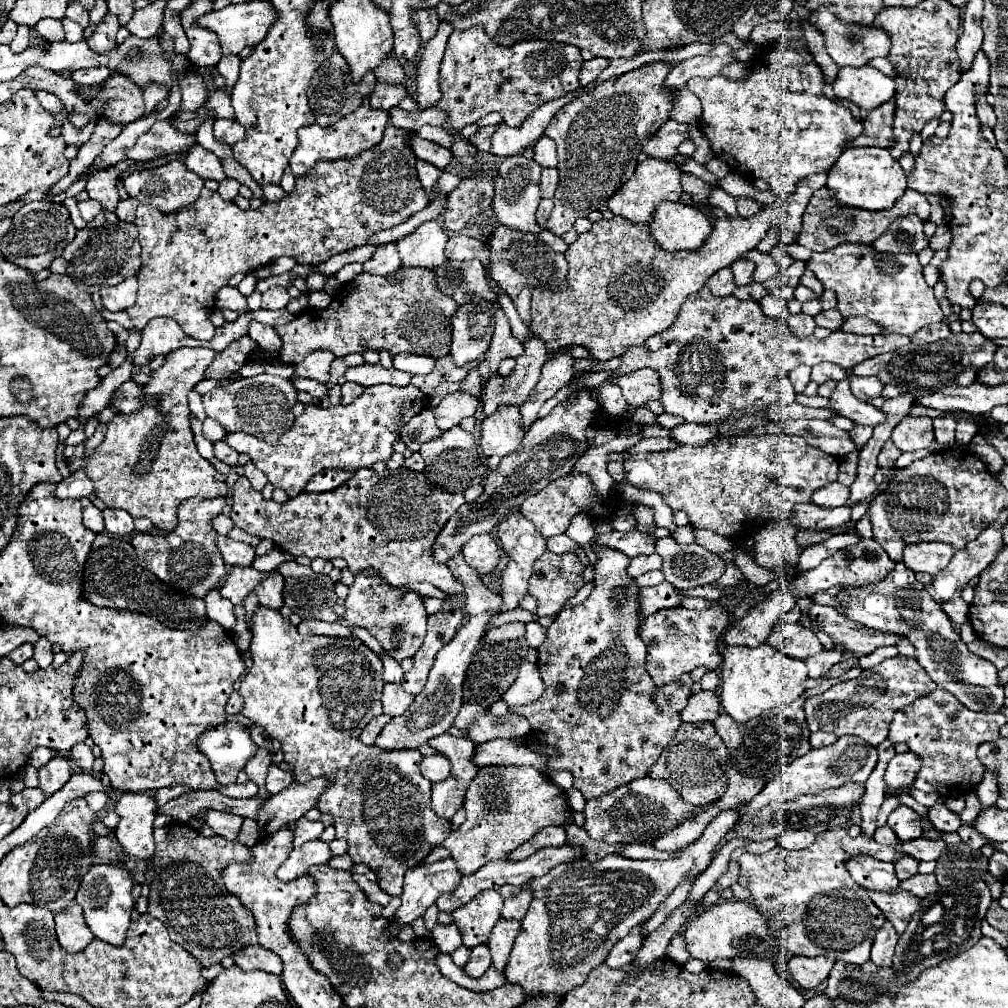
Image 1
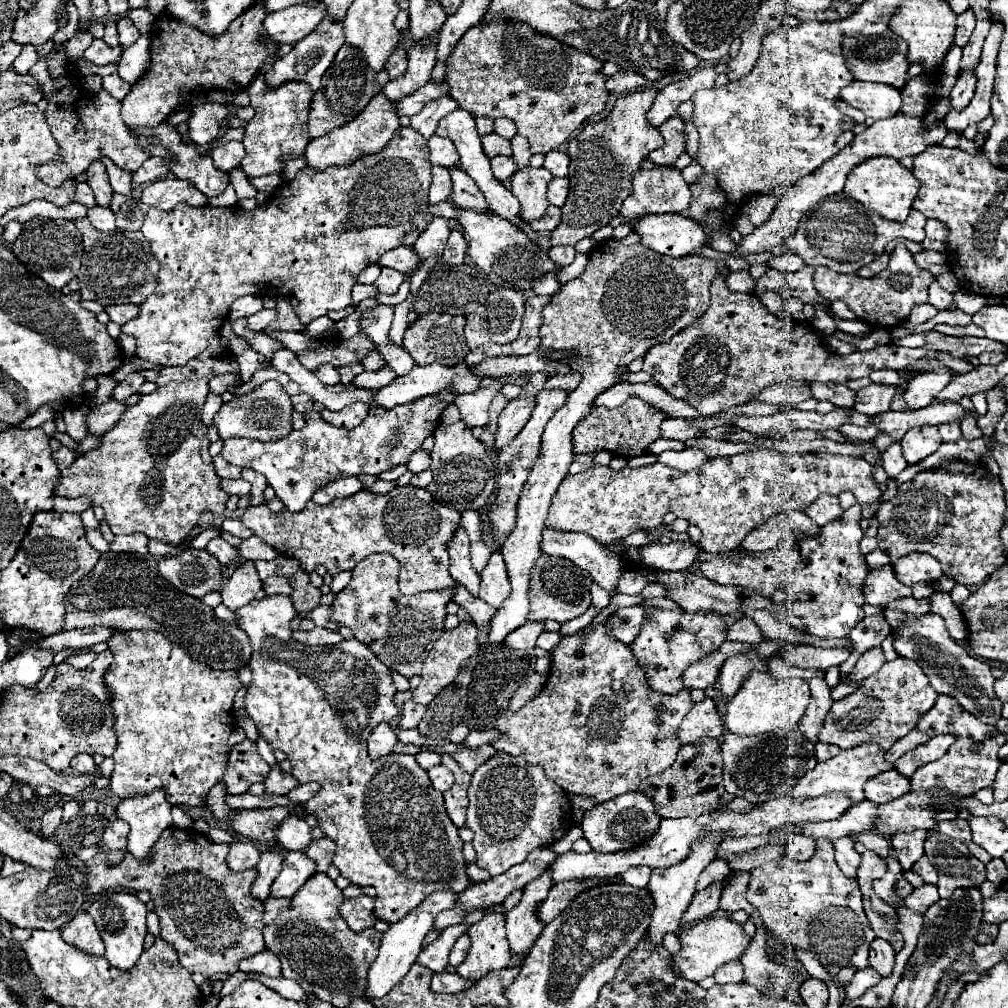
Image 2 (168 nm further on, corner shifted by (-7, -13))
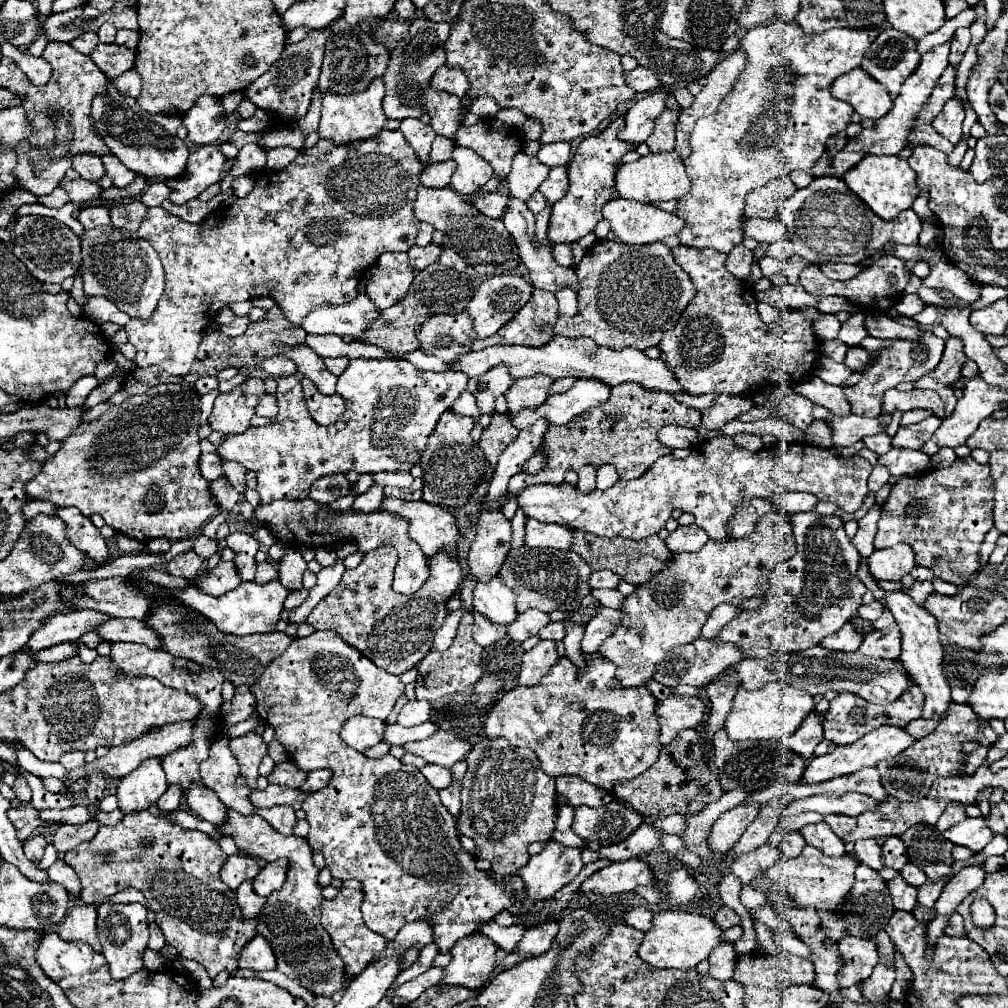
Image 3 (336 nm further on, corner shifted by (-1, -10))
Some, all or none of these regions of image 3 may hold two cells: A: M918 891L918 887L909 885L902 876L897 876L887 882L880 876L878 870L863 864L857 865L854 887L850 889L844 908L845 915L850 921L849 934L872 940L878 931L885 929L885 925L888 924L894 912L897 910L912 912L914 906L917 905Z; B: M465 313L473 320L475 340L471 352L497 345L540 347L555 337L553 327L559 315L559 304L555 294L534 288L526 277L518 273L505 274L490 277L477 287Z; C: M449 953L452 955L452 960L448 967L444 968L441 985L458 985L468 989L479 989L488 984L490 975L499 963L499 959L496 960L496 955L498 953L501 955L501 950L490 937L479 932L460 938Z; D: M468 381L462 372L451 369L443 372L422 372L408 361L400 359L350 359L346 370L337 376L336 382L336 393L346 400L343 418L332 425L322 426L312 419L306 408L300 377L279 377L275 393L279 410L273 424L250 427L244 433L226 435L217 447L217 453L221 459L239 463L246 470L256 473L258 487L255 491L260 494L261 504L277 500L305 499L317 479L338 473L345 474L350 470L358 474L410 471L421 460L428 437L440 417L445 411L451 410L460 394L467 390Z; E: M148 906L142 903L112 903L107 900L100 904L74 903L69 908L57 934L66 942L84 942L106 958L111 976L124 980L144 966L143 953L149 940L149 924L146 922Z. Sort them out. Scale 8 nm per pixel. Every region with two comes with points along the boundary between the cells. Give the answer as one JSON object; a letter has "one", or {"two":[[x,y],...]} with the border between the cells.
{"A":{"two":[[889,882],[889,895],[896,910]]},"B":{"two":[[534,288],[529,299],[521,309],[491,336],[475,339]]},"C":"one","D":"one","E":{"two":[[94,905],[96,909],[96,934],[101,952]]}}

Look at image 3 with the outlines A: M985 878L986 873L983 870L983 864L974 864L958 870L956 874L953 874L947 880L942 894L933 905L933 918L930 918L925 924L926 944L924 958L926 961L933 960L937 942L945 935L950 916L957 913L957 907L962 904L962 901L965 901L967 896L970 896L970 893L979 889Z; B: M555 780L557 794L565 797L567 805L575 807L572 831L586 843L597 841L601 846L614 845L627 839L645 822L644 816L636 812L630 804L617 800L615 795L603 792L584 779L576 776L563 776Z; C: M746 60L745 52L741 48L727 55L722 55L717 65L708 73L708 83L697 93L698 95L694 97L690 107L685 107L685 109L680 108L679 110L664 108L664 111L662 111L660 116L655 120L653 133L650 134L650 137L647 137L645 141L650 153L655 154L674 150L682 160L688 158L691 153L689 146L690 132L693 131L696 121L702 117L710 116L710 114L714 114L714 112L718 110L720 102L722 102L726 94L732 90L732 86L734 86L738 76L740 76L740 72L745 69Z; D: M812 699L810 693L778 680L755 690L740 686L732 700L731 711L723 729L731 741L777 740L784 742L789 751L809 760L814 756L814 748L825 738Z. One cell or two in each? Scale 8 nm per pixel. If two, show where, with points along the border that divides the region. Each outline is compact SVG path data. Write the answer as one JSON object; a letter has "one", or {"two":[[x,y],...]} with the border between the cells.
{"A":"one","B":{"two":[[615,799],[599,807],[581,804],[575,808]]},"C":{"two":[[679,110],[674,125],[675,141],[673,149]]},"D":{"two":[[813,709],[803,719],[797,729],[782,741]]}}

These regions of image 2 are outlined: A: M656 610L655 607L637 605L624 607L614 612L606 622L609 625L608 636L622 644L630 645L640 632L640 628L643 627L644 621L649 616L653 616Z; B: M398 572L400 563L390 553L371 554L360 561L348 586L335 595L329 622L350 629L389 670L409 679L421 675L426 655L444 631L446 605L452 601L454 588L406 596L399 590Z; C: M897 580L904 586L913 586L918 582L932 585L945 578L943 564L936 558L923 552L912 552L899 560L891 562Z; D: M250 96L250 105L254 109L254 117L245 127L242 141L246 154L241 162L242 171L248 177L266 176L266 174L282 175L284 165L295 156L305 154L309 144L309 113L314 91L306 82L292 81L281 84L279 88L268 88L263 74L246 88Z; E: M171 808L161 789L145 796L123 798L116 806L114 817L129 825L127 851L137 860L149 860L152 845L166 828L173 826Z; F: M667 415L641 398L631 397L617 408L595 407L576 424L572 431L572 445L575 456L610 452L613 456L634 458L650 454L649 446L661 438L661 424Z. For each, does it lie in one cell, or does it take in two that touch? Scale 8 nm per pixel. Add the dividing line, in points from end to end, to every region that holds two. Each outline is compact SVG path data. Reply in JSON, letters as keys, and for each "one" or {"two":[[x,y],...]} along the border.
{"A":"one","B":"one","C":"one","D":"one","E":"one","F":"one"}

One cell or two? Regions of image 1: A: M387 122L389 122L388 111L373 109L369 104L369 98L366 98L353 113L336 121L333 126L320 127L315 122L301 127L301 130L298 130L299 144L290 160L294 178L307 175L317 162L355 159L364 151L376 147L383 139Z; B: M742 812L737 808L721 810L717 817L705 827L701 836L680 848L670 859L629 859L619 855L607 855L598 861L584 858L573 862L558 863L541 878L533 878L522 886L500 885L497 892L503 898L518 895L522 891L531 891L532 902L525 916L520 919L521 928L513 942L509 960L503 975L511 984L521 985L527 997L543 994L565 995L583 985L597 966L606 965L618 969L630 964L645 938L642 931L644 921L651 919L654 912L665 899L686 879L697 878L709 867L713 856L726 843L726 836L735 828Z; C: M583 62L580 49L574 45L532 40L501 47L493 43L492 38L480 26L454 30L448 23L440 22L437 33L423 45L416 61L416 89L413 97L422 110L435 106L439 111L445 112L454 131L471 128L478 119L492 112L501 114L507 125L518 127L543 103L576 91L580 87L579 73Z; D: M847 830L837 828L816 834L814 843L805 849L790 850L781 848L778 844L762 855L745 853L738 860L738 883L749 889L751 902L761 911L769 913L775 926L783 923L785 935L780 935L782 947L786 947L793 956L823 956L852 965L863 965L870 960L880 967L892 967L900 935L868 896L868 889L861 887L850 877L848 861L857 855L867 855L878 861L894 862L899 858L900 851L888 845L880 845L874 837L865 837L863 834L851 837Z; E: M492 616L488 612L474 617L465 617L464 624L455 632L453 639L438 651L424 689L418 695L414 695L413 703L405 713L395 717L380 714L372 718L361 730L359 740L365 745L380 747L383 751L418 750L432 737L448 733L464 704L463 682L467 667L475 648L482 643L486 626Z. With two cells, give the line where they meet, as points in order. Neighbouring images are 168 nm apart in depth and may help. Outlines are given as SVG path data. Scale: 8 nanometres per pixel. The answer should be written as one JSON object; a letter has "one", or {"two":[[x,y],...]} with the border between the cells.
{"A":"one","B":{"two":[[641,924],[635,926],[623,936],[602,959],[601,964]]},"C":{"two":[[453,29],[446,40],[440,61],[438,70],[440,97],[434,105]]},"D":{"two":[[885,919],[874,935],[869,954],[870,959]]},"E":{"two":[[392,717],[378,733],[373,742],[374,745]]}}

